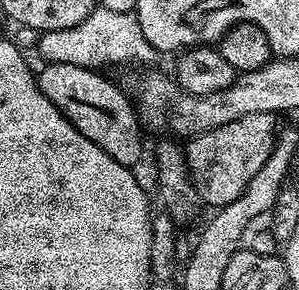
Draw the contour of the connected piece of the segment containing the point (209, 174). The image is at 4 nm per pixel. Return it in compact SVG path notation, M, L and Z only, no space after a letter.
M258 113L245 115L241 119L233 119L233 123L225 123L213 131L192 136L186 142L185 152L187 165L191 169L191 178L199 192L200 202L211 204L211 207L222 207L233 203L245 187L249 187L249 179L257 175L257 171L269 159L269 151L273 151L277 132L276 114Z

